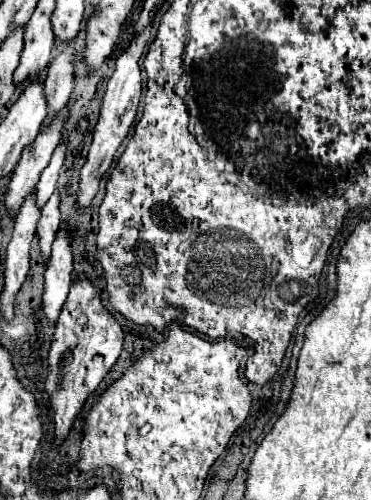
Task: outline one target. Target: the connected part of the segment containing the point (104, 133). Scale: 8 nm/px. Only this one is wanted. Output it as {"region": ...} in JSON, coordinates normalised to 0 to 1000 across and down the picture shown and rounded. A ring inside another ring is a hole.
{"region":[[[404,52],[388,64],[377,64],[350,84],[350,92],[329,104],[329,112],[313,120],[313,140],[307,140],[302,156],[291,160],[286,188],[280,188],[280,204],[275,204],[275,220],[270,220],[270,236],[264,236],[264,248],[253,256],[253,284],[243,292],[232,328],[216,340],[216,384],[205,392],[205,408],[210,408],[210,420],[216,424],[226,424],[248,408],[248,396],[264,384],[264,368],[270,368],[280,344],[296,336],[318,292],[329,288],[329,280],[350,264],[350,252],[356,252],[356,244],[367,236],[367,220],[372,220],[377,188],[383,188],[383,160],[377,160],[372,116],[383,112],[383,100],[399,88],[399,80],[404,80]]]}

